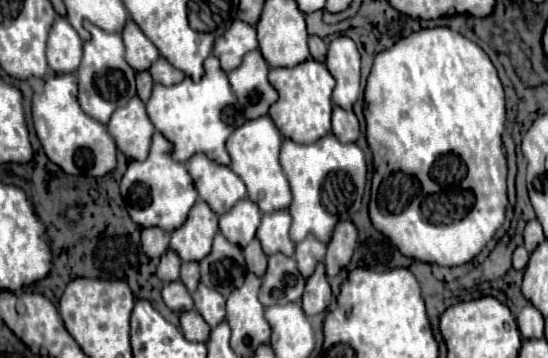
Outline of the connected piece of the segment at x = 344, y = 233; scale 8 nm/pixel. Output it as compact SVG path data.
M350 220L340 222L340 226L336 226L336 230L332 234L332 240L330 240L328 252L326 252L328 278L334 278L350 262L350 258L356 250L356 242L358 242L356 226Z

